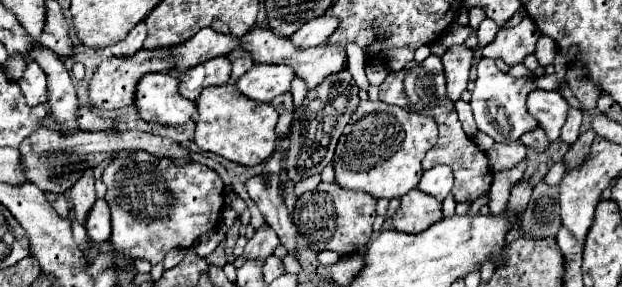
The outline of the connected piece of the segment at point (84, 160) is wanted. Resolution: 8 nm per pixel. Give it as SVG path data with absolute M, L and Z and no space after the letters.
M41 127L35 133L31 133L31 137L23 139L23 143L19 147L25 177L29 181L33 181L39 189L53 191L53 193L65 193L75 183L77 175L81 175L81 171L85 167L95 167L103 159L111 159L113 153L119 153L123 149L125 151L143 149L143 151L149 151L159 157L171 157L179 163L189 163L189 151L185 147L171 141L169 137L159 137L159 135L143 133L143 131L123 131L123 133L113 131L109 135L81 131L75 135L61 135L49 127Z

